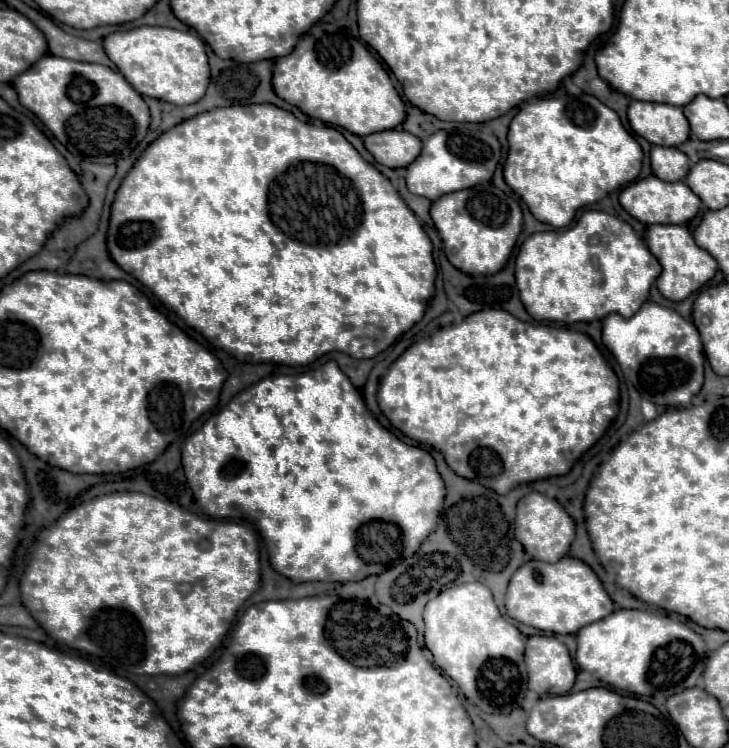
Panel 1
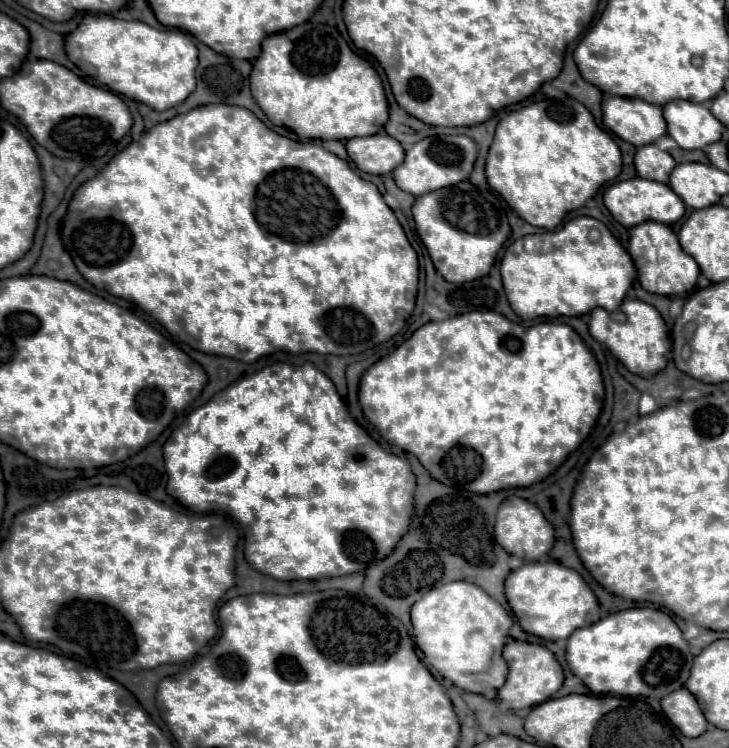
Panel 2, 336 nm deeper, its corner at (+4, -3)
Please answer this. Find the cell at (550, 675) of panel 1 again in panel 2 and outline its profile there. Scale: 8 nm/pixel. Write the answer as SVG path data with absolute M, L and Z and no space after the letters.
M509 638L503 656L509 662L509 676L507 676L505 686L497 692L497 700L503 702L511 710L529 708L529 706L535 706L535 704L549 700L561 688L561 684L565 680L563 668L557 662L555 654L549 648L545 648L543 644L519 642L519 640Z

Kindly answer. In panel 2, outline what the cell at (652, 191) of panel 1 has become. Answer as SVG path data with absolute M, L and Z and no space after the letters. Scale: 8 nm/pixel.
M631 178L625 182L615 182L607 190L607 202L605 206L613 214L613 218L623 224L623 226L637 226L647 220L663 222L663 224L673 224L685 214L685 204L683 200L667 186L661 182L645 180L645 178Z

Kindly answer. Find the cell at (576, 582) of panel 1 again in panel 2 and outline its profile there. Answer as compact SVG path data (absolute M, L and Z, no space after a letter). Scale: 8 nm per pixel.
M557 560L527 562L521 568L513 570L505 580L505 596L521 628L527 634L545 640L567 638L573 630L595 624L601 618L599 602L591 588L575 570L559 564Z

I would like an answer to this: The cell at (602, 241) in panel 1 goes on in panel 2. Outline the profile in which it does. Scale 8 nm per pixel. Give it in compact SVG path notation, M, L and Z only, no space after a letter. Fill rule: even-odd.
M579 216L553 232L531 234L515 240L503 254L501 278L507 300L517 316L533 320L539 316L583 316L593 308L615 312L637 278L629 252L617 242L607 226L591 216ZM591 228L601 232L597 242L589 240Z

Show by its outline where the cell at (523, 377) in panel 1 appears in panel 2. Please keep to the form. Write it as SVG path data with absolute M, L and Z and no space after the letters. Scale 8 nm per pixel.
M485 310L485 312L467 312L459 314L453 318L447 318L443 322L429 322L421 326L419 330L413 332L413 336L403 342L393 354L387 358L379 360L373 364L363 376L359 384L359 404L365 418L369 420L371 426L377 430L380 436L383 436L387 442L403 448L405 452L411 452L419 458L419 462L431 472L433 478L437 478L443 484L451 486L461 486L469 492L475 494L489 494L497 492L501 488L523 488L531 486L539 480L545 480L549 474L553 474L565 458L579 448L579 444L589 436L593 430L601 404L603 404L603 378L599 372L599 364L589 352L589 348L583 344L579 334L569 326L569 328L553 328L553 322L541 322L531 328L521 328L521 352L517 352L517 324L509 322L505 316Z

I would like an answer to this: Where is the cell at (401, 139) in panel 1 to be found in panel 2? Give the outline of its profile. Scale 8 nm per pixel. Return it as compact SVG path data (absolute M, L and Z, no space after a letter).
M389 134L351 138L347 142L347 154L359 170L379 176L393 172L405 158L401 144Z

